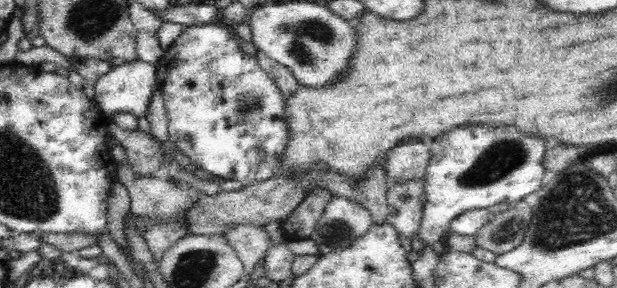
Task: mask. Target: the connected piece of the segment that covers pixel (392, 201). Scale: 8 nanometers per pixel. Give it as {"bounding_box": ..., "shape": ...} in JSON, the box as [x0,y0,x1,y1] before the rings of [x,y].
{"bounding_box":[386,178,426,253],"shape":[[[421,178],[407,182],[389,183],[387,203],[390,212],[386,221],[411,240],[412,250],[421,253],[424,244],[416,239],[426,202],[425,181]]]}

